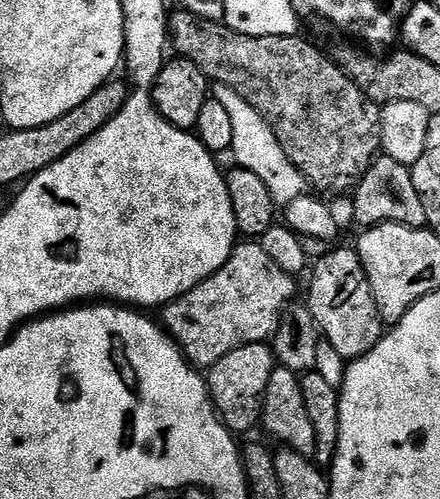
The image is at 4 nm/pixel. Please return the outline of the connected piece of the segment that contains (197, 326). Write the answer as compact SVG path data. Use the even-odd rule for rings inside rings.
M244 241L233 251L226 265L222 265L222 269L206 277L206 281L190 289L190 293L167 304L162 311L162 323L177 347L183 351L185 359L197 369L207 369L222 361L226 353L242 345L268 343L276 334L284 310L295 300L292 298L296 295L296 283L297 280L293 276L278 269L278 265L274 265L274 261L266 257L266 249L262 249L259 241Z

